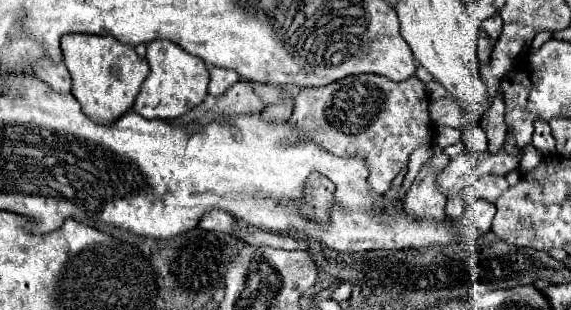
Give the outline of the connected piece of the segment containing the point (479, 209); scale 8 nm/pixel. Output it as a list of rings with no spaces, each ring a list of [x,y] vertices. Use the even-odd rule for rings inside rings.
[[[475,200],[465,208],[465,216],[459,220],[459,232],[463,240],[477,240],[491,230],[495,206],[485,200]]]

